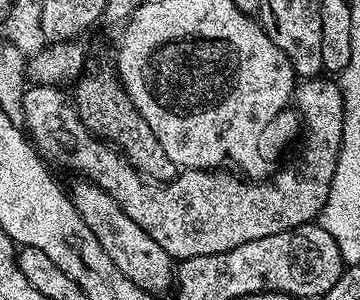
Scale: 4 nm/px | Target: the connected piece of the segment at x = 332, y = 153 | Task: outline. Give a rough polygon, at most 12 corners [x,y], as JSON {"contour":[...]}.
{"contour":[[334,78],[296,82],[303,152],[273,181],[183,169],[148,181],[55,85],[22,126],[172,260],[322,216],[343,144]]}

